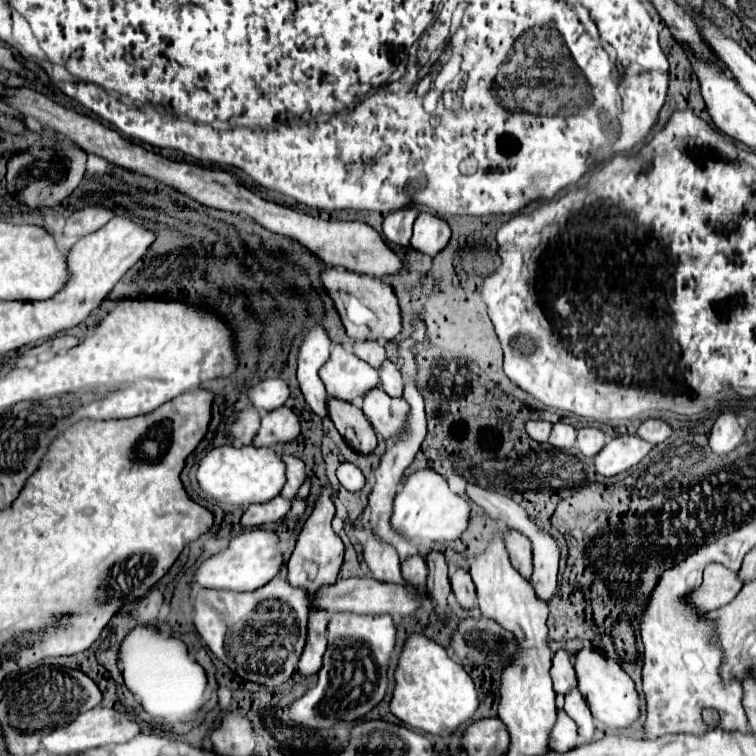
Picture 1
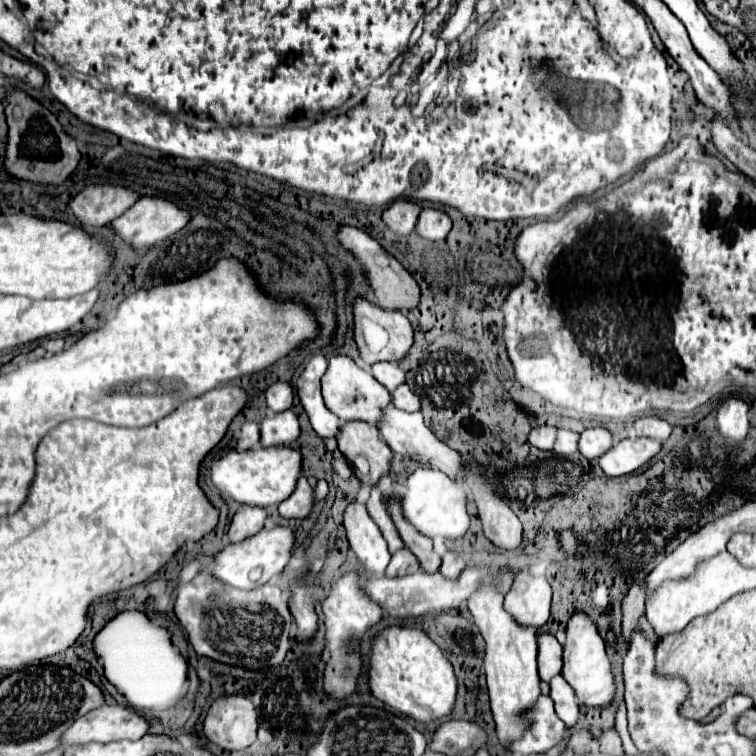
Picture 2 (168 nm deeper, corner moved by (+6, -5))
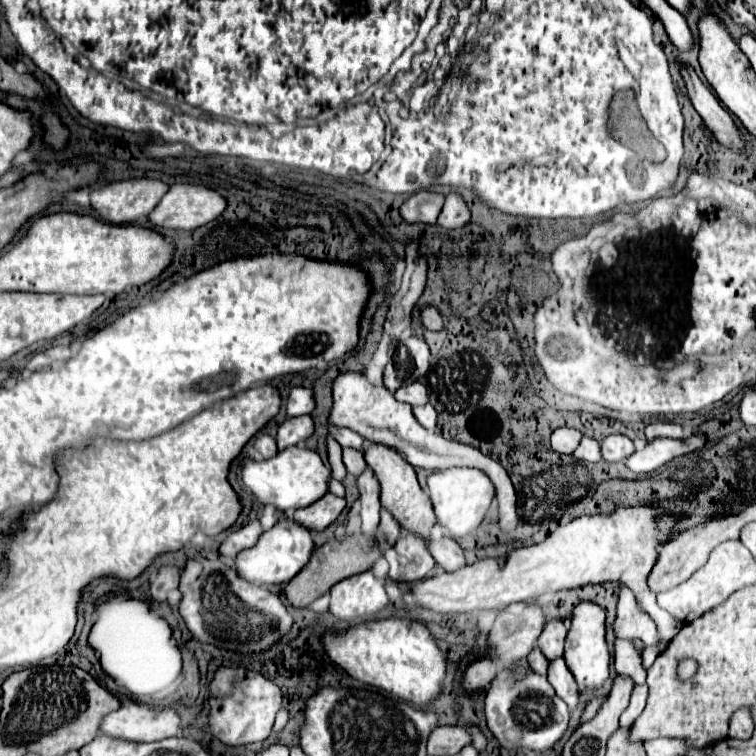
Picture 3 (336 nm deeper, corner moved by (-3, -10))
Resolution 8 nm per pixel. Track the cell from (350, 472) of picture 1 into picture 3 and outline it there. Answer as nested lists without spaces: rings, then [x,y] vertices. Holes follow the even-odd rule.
[[[343,448],[342,460],[346,470],[355,477],[358,477],[359,473],[367,467],[363,451],[358,451],[357,449]]]

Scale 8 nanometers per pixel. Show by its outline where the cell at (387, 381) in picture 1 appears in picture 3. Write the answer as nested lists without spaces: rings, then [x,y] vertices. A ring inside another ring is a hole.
[[[433,405],[413,407],[413,415],[417,417],[417,421],[419,421],[425,429],[429,429],[429,431],[435,429],[435,425],[437,425],[437,411],[433,409]]]

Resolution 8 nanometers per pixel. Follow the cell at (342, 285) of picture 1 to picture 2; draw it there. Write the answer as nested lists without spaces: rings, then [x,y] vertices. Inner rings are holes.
[[[362,298],[354,302],[352,312],[354,312],[354,340],[358,346],[362,346],[360,356],[364,358],[364,362],[374,364],[380,360],[402,360],[404,358],[404,354],[412,346],[412,326],[402,312],[398,310],[384,312],[380,306],[370,304]]]

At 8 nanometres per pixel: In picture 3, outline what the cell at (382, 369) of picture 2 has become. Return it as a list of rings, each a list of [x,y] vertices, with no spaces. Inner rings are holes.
[[[411,383],[411,385],[405,385],[405,387],[397,389],[395,397],[397,397],[401,403],[409,403],[409,405],[427,405],[427,403],[429,403],[427,389],[425,389],[425,385],[421,385],[421,383]]]

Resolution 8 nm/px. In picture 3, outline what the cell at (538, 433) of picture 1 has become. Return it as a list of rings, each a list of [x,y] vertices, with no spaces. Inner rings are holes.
[[[559,427],[553,431],[551,435],[551,447],[553,451],[557,453],[565,453],[565,455],[571,455],[577,445],[581,443],[581,437],[583,433],[579,429],[573,429],[573,427]]]

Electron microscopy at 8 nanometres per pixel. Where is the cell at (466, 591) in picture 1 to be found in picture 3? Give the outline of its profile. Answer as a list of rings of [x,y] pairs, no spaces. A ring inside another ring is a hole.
[[[441,537],[441,539],[429,539],[429,551],[437,565],[441,565],[445,571],[455,571],[461,565],[465,565],[463,549],[459,543],[451,537]]]

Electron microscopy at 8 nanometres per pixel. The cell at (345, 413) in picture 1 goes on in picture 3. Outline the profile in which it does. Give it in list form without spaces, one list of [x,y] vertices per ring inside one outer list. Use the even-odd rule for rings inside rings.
[[[371,445],[365,451],[365,461],[367,465],[375,471],[379,485],[381,485],[381,505],[391,511],[391,515],[399,521],[399,525],[407,531],[413,531],[425,539],[429,539],[431,529],[435,525],[435,515],[429,497],[421,491],[417,483],[415,469],[393,449],[383,447],[383,445]]]

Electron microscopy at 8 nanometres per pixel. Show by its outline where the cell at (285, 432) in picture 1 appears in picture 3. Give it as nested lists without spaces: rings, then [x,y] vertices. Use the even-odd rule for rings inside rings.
[[[301,415],[301,417],[291,417],[285,423],[281,423],[279,433],[277,433],[277,447],[283,451],[285,447],[297,445],[299,441],[307,439],[313,433],[313,419],[311,415]]]

